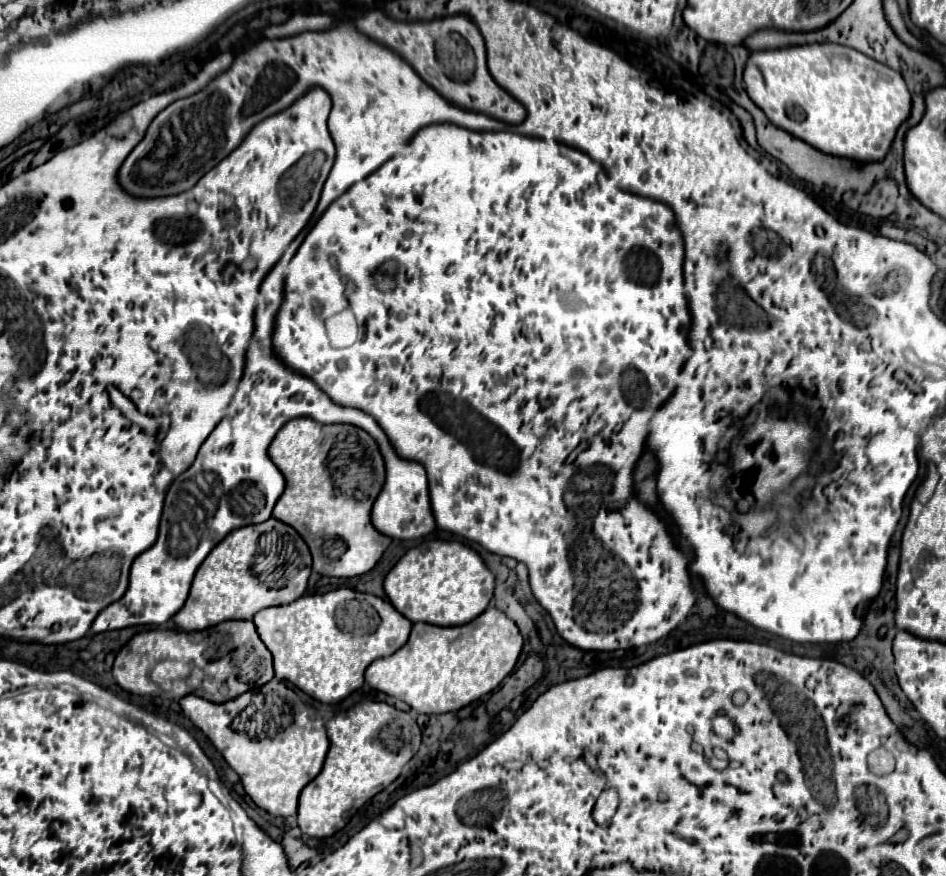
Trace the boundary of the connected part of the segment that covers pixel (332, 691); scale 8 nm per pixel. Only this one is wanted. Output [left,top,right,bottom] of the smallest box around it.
[252,589,412,703]

